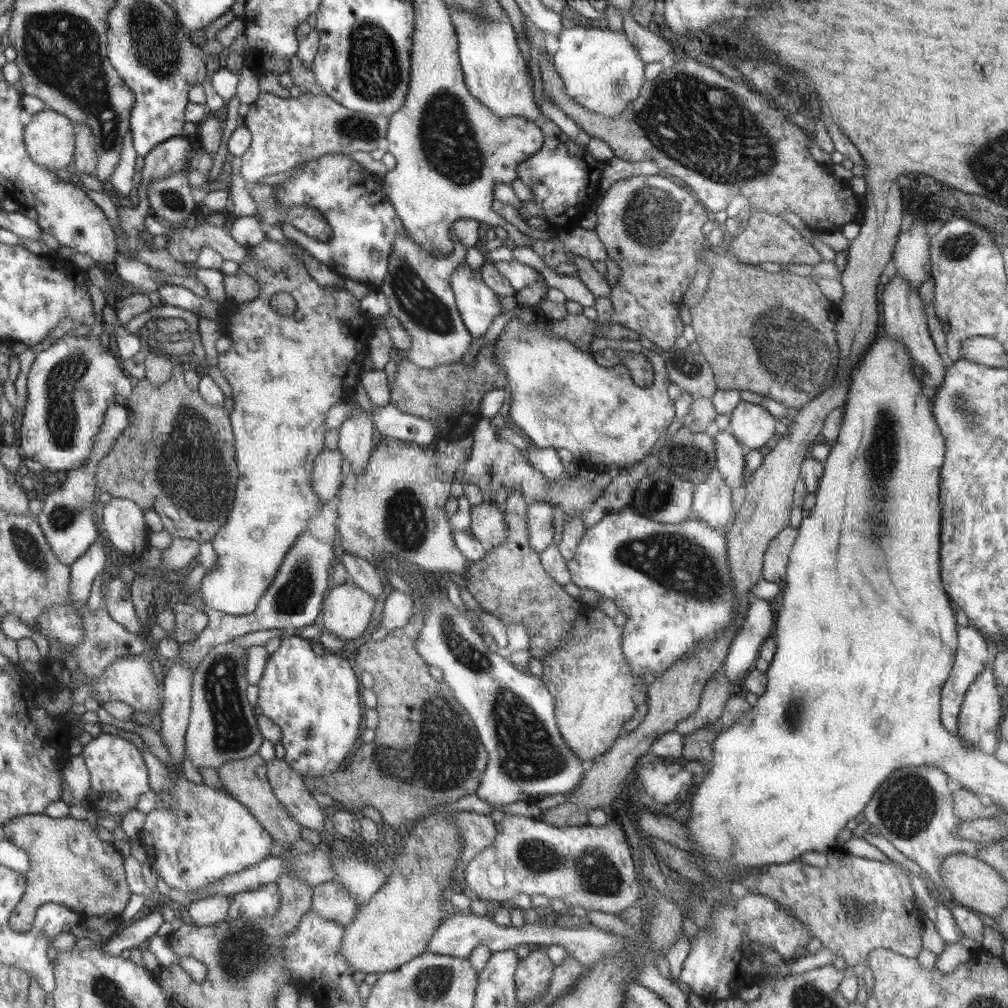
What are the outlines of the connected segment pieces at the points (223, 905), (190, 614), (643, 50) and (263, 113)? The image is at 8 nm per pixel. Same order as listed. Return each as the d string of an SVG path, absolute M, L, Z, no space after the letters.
M226 895L209 896L192 901L186 911L192 919L192 924L210 926L227 918L230 901Z
M173 602L169 605L176 618L176 625L174 632L170 635L172 640L180 644L194 640L206 626L208 620L203 617L202 610L196 609L186 602Z
M631 13L624 14L623 20L626 36L632 42L634 50L638 52L642 61L645 63L662 62L666 55L671 55L678 60L674 46L670 42L663 42L655 26L652 29L641 29Z
M261 92L240 122L251 132L251 146L242 156L241 176L248 186L266 176L280 174L332 154L351 156L355 151L371 153L386 138L389 117L356 112L326 94L302 94L299 98L279 98Z

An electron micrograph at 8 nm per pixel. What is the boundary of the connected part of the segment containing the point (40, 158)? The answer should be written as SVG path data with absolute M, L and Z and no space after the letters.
M45 108L30 116L27 130L23 133L28 154L39 166L48 170L67 168L74 162L74 126L67 115Z

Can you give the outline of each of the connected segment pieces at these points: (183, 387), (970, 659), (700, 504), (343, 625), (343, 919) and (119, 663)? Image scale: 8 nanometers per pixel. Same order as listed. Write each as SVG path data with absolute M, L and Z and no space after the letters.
M179 357L173 358L172 376L168 382L162 386L154 386L150 382L144 380L136 384L135 392L131 394L127 402L128 408L131 410L131 424L130 431L124 430L123 434L115 441L115 446L101 460L99 470L97 470L96 480L98 488L109 492L112 497L131 499L132 502L138 503L145 511L153 508L162 518L164 529L174 538L188 538L188 540L196 540L196 542L207 543L211 542L217 533L221 530L218 526L224 526L227 523L227 518L231 514L232 500L234 500L234 488L236 482L240 481L239 470L236 470L237 460L234 460L234 437L232 436L232 429L230 428L230 421L228 420L228 412L223 406L212 406L208 404L202 395L197 390L192 390L184 380L183 372L187 367L186 361Z
M957 626L958 646L955 661L943 689L941 690L941 723L951 734L957 734L959 712L970 685L979 677L979 674L989 666L988 644L985 635L976 631L972 626Z
M712 469L696 487L692 516L710 524L720 534L725 534L732 523L735 516L732 489L727 486L718 469Z
M351 582L331 585L319 618L321 632L338 636L346 642L358 640L368 630L376 600Z
M330 881L313 887L312 910L343 926L353 921L360 906L343 884Z
M125 656L113 662L95 678L95 683L90 685L81 684L79 689L74 693L74 700L84 702L92 696L98 702L105 703L110 701L120 701L129 704L134 711L148 713L149 715L157 714L161 717L161 708L163 708L163 685L156 676L149 657L144 656Z

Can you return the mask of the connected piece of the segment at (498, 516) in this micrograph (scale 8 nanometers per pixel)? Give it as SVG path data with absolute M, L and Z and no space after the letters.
M494 502L473 505L470 519L470 533L485 545L486 550L506 540L508 522Z

